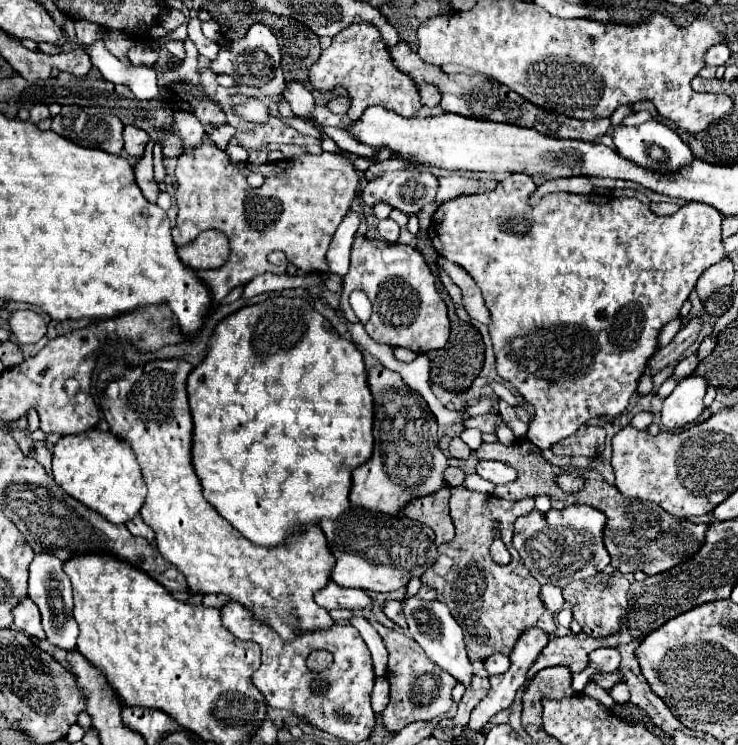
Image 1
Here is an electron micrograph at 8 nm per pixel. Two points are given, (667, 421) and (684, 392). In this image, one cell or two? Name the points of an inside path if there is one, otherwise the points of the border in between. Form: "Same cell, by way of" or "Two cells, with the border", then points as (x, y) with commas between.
Same cell, by way of (682, 411)

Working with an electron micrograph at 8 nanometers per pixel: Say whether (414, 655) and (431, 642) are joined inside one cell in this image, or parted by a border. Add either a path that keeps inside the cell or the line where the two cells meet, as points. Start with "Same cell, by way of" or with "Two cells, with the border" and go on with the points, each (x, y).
Two cells, with the border (409, 634), (424, 649), (430, 660), (435, 662), (440, 668), (443, 668), (448, 674), (454, 676), (457, 682)

